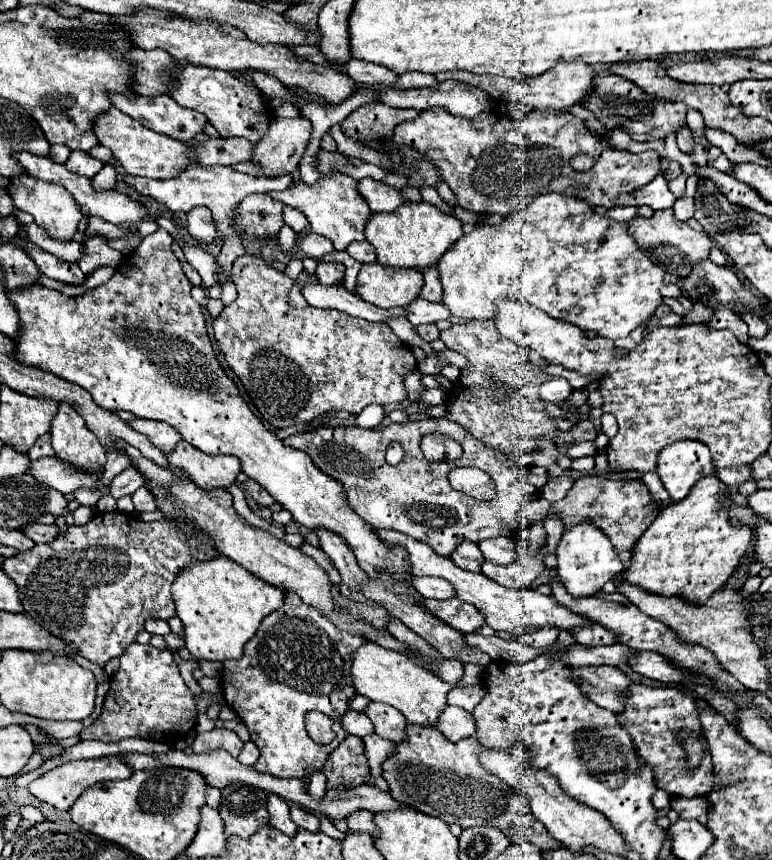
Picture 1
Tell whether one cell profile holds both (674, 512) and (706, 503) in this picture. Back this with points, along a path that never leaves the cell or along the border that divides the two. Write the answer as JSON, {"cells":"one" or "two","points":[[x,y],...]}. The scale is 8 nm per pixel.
{"cells":"one","points":[[687,510]]}

